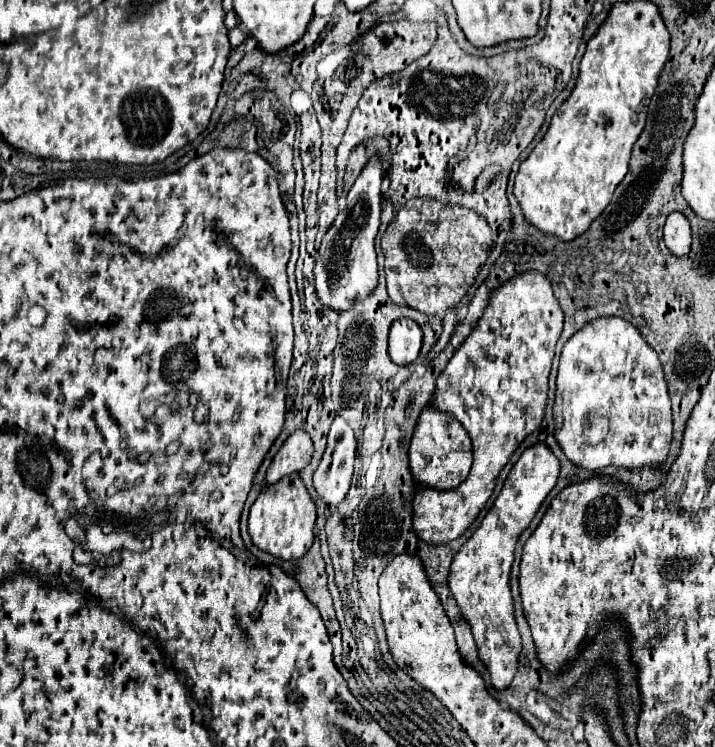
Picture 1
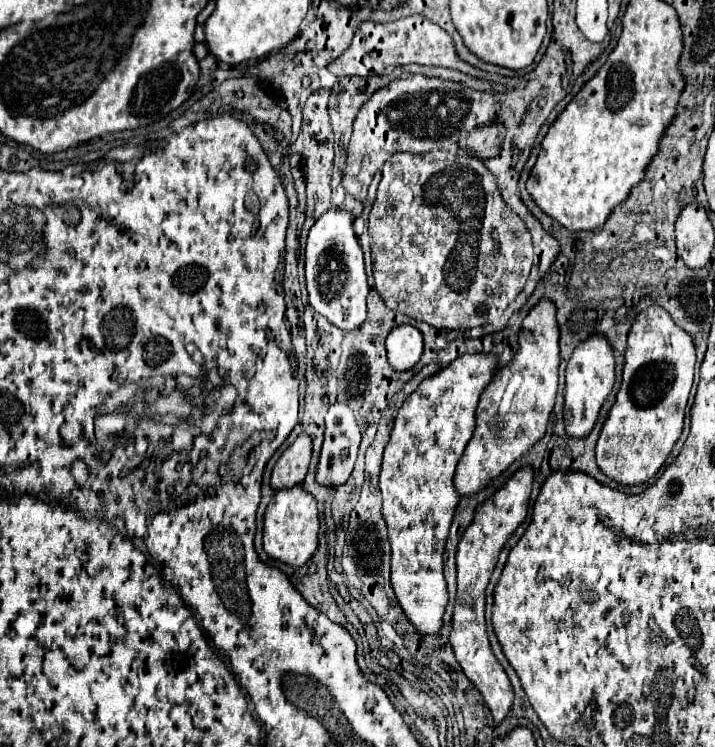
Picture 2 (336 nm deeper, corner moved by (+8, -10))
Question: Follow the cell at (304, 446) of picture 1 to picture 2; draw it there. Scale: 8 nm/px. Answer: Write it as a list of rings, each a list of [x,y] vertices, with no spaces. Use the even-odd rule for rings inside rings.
[[[300,434],[278,458],[272,470],[272,488],[290,488],[304,482],[308,464],[312,456],[312,440],[306,434]]]

